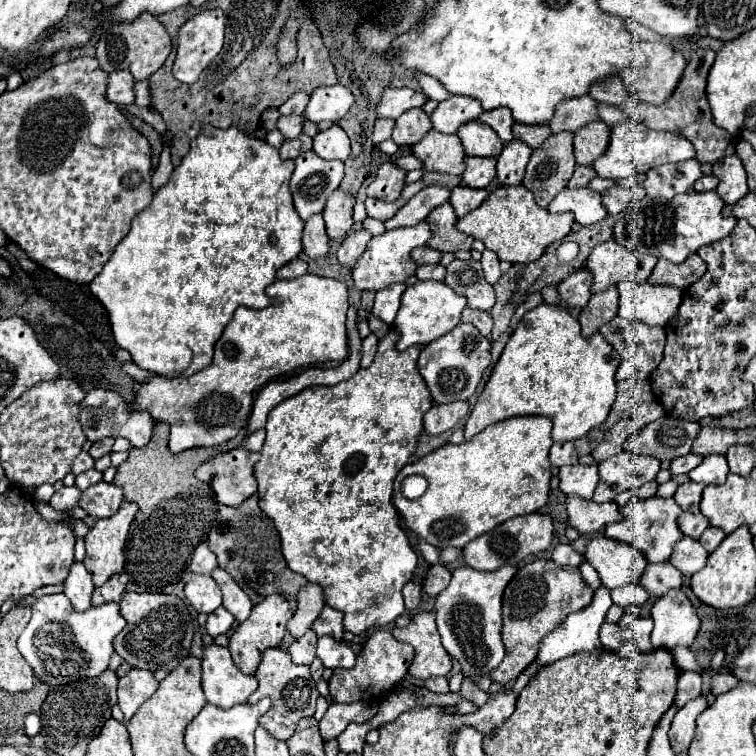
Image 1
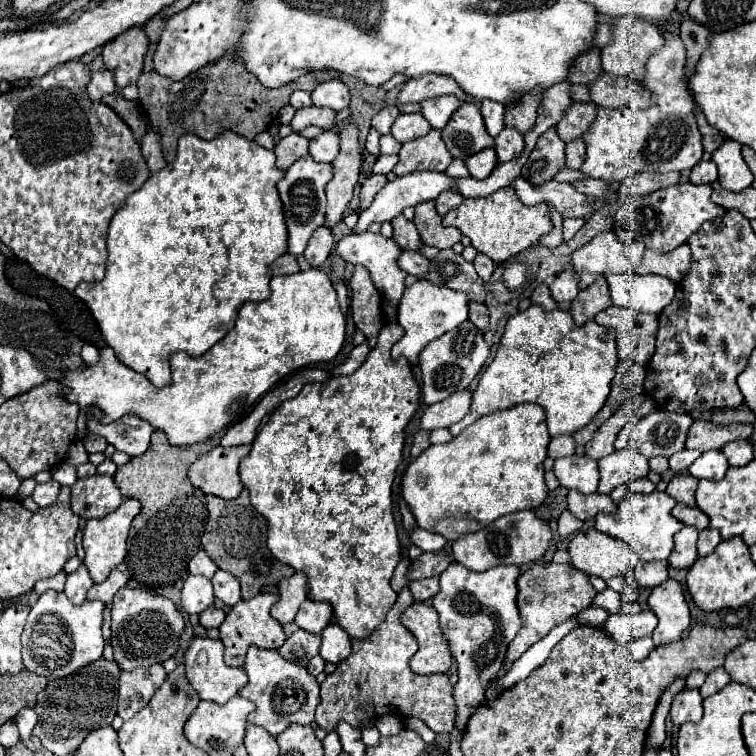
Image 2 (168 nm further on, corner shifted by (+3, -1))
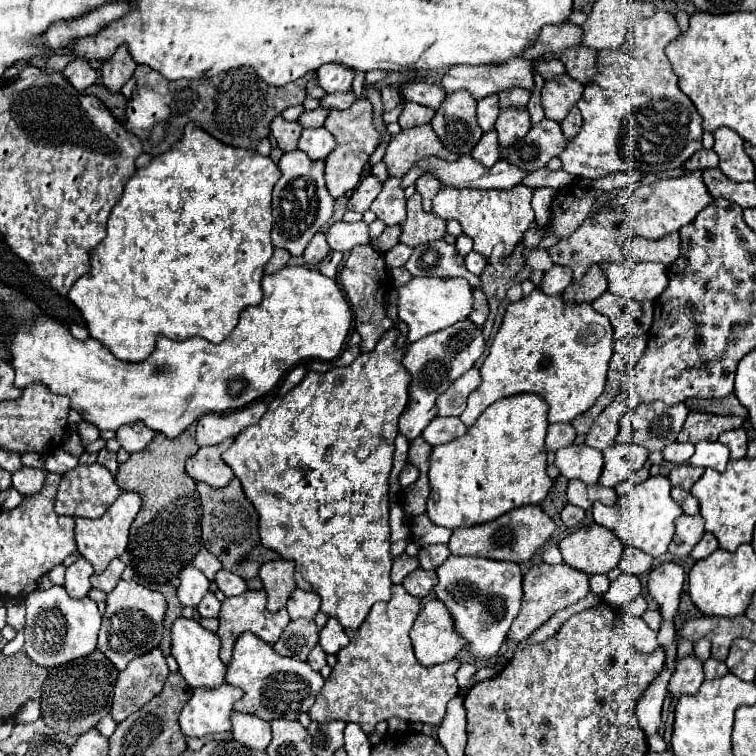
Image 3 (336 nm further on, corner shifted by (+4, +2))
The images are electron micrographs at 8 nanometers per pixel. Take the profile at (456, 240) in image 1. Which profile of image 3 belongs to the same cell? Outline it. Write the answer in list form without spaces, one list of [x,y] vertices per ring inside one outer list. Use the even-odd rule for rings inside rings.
[[[415,192],[407,200],[407,222],[401,226],[401,242],[415,248],[425,242],[433,242],[445,236],[445,220],[435,218],[435,214],[425,212],[421,206],[421,198]]]

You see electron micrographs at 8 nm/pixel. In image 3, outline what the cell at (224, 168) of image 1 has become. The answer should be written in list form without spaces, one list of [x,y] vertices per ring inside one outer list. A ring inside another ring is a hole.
[[[193,124],[185,126],[185,134],[179,142],[175,142],[171,146],[171,150],[167,150],[161,156],[155,156],[151,160],[149,166],[139,168],[135,172],[135,176],[127,182],[121,200],[115,204],[115,208],[111,210],[109,222],[107,222],[107,236],[105,240],[91,252],[91,272],[81,276],[69,290],[69,300],[81,310],[89,334],[103,342],[119,360],[125,362],[143,362],[151,356],[151,352],[155,350],[155,342],[157,336],[165,336],[169,340],[187,340],[193,336],[205,338],[211,344],[219,344],[223,342],[233,328],[237,326],[239,314],[243,308],[247,306],[255,306],[261,302],[263,294],[261,294],[261,278],[263,278],[263,268],[267,264],[267,260],[273,256],[273,244],[271,244],[271,192],[275,182],[279,180],[279,168],[277,164],[269,158],[269,156],[261,156],[257,150],[245,150],[245,148],[233,148],[227,146],[215,138],[211,138],[207,132],[195,128]]]

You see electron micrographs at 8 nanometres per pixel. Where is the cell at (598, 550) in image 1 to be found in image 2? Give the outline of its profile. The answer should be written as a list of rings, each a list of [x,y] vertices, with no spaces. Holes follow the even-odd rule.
[[[596,529],[578,531],[568,545],[570,563],[590,577],[600,577],[608,581],[610,577],[624,575],[640,559],[620,539],[604,535]]]

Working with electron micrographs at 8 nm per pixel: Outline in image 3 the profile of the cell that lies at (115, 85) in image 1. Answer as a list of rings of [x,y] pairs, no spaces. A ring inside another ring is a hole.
[[[85,58],[73,60],[73,62],[63,70],[63,76],[65,76],[79,92],[87,90],[87,88],[89,88],[91,84],[95,84],[97,78],[99,78],[97,70],[93,70]]]

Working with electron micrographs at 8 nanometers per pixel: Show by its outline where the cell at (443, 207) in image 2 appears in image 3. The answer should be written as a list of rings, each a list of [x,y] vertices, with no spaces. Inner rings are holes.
[[[425,176],[425,178],[421,178],[421,182],[415,184],[415,188],[417,188],[417,192],[419,192],[421,198],[423,198],[423,208],[425,208],[427,212],[431,212],[431,202],[433,202],[433,198],[439,194],[441,182],[439,182],[437,178]]]

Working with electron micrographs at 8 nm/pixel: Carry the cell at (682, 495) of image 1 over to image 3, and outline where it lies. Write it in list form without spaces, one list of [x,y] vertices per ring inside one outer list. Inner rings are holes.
[[[681,464],[681,466],[675,466],[667,478],[671,480],[673,486],[689,492],[693,488],[693,484],[701,478],[701,474],[703,474],[703,468],[695,468],[691,464]]]

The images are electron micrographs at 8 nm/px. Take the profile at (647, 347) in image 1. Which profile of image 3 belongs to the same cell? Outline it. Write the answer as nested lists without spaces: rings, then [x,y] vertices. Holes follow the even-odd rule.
[[[605,292],[593,302],[593,308],[611,320],[615,340],[623,336],[645,336],[653,324],[651,302],[633,302]]]

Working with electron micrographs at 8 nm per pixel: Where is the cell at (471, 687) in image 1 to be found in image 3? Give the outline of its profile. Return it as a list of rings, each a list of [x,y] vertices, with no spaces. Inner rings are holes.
[[[393,584],[391,594],[393,596],[389,602],[377,602],[371,608],[367,622],[363,622],[359,630],[345,630],[351,642],[347,648],[343,648],[337,654],[337,666],[333,668],[331,676],[325,680],[325,686],[321,688],[319,696],[315,698],[315,704],[311,706],[311,712],[309,712],[311,720],[319,724],[329,724],[335,720],[355,722],[361,726],[365,734],[371,734],[377,722],[387,720],[391,716],[397,716],[407,722],[423,722],[423,724],[433,724],[433,726],[439,726],[443,722],[447,702],[455,698],[459,692],[455,672],[461,664],[459,660],[449,660],[437,666],[421,666],[413,656],[413,644],[409,638],[413,620],[417,618],[421,610],[421,600],[407,594],[401,584]]]

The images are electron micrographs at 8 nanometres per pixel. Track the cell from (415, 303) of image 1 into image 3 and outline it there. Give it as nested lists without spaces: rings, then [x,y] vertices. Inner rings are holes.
[[[415,276],[405,286],[397,288],[399,292],[399,318],[407,324],[407,342],[417,342],[423,336],[429,336],[437,330],[453,326],[459,320],[465,320],[473,306],[473,292],[467,280],[463,278],[427,278]]]

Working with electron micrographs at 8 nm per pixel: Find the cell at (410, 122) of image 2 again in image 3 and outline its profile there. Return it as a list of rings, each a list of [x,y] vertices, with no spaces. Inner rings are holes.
[[[405,102],[403,114],[399,116],[399,126],[401,130],[409,130],[411,126],[421,126],[421,124],[429,124],[433,120],[435,112],[427,106],[419,106],[415,102]]]

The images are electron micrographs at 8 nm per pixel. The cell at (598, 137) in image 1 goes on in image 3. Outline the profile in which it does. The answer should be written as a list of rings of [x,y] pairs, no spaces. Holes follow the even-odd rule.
[[[557,78],[555,82],[545,82],[541,90],[541,106],[545,110],[545,118],[563,122],[573,106],[579,104],[583,96],[583,84],[573,78]]]

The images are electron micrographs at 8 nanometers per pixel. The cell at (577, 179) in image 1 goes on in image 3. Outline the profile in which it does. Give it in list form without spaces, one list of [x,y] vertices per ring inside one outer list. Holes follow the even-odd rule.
[[[575,106],[575,108],[569,112],[569,116],[563,120],[563,124],[561,124],[563,136],[565,136],[567,140],[575,138],[575,136],[579,134],[579,130],[581,130],[581,124],[583,124],[583,120],[581,120],[581,114],[579,114],[579,110],[577,110],[577,106]]]

